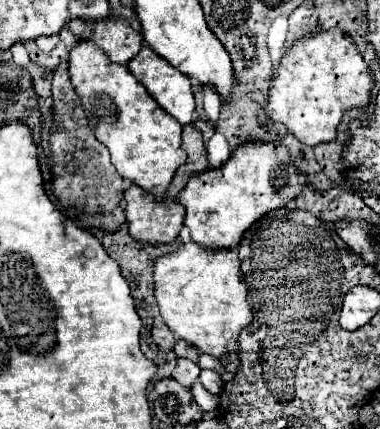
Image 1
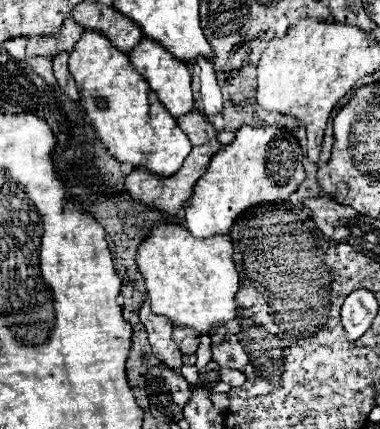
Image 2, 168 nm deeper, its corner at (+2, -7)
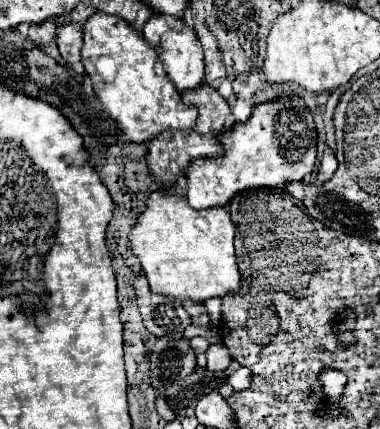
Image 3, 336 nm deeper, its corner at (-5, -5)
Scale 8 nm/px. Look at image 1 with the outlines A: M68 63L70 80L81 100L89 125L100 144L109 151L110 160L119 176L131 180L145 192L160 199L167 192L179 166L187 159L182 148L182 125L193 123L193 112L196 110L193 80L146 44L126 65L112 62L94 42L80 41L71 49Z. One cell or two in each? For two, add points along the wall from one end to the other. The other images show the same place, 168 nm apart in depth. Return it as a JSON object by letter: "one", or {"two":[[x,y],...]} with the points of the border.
{"A":{"two":[[128,65],[130,72],[146,91],[181,125]]}}

